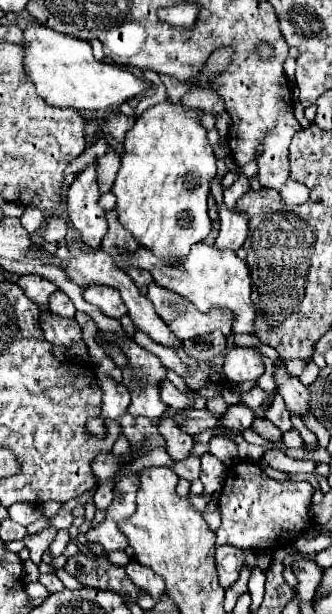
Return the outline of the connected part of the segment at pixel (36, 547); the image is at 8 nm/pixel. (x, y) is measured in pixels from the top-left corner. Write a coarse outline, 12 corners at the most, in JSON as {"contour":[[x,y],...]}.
{"contour":[[55,529],[25,535],[31,561],[39,565],[43,551],[55,539]]}

